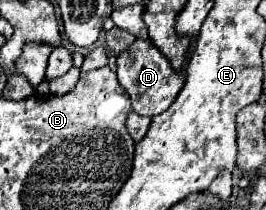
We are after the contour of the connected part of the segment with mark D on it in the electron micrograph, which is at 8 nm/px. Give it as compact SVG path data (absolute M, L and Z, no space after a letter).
M137 39L127 51L117 57L117 77L121 87L129 93L133 101L133 111L145 117L155 117L167 111L185 83L185 73L175 71L169 59L151 41L143 39Z

